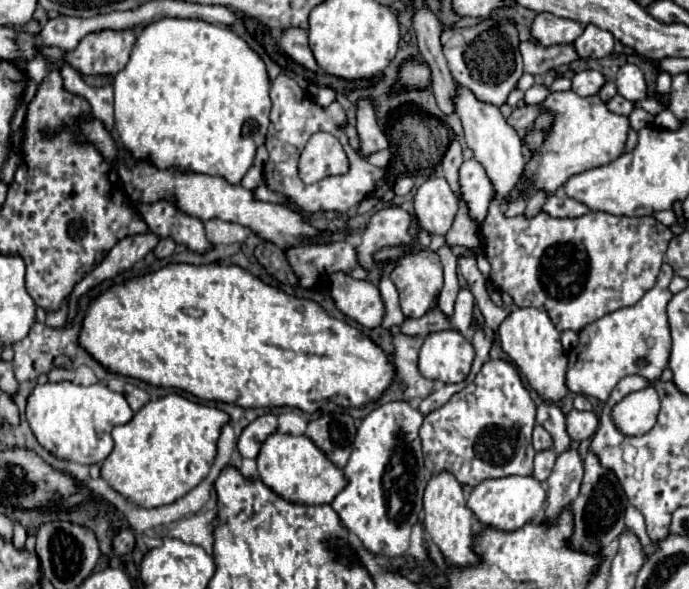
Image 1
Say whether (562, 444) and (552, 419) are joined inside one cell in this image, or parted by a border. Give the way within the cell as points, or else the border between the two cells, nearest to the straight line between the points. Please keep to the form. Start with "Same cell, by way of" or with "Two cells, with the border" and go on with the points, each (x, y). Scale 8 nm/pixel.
Same cell, by way of (559, 430)

